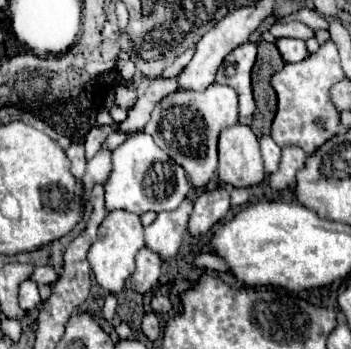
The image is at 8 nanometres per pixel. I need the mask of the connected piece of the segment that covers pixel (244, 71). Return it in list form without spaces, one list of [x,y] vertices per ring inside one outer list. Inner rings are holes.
[[[244,43],[236,47],[230,55],[226,55],[222,67],[218,69],[216,83],[226,83],[238,91],[240,99],[240,119],[252,117],[254,113],[254,99],[250,87],[250,71],[256,61],[256,43]]]

